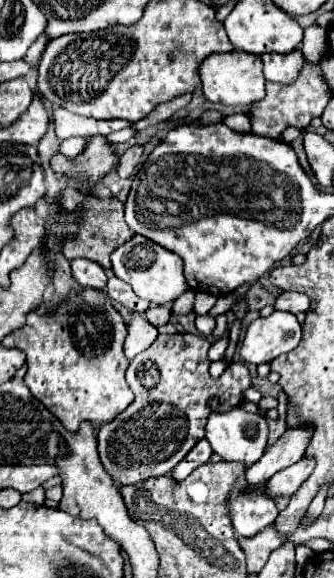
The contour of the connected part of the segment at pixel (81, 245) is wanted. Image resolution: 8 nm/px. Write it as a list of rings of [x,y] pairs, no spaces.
[[[68,189],[64,193],[64,199],[62,199],[62,209],[64,211],[66,209],[76,209],[80,203],[84,205],[84,217],[80,221],[80,231],[78,231],[78,235],[70,243],[66,243],[62,247],[62,253],[64,253],[64,257],[68,261],[72,261],[76,257],[92,259],[92,261],[100,263],[108,271],[110,269],[110,253],[132,237],[132,231],[130,231],[130,227],[126,225],[124,219],[124,203],[118,201],[116,197],[110,197],[110,199],[86,197],[86,195],[80,195],[80,193]]]

